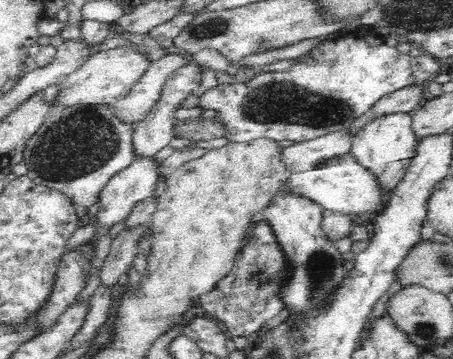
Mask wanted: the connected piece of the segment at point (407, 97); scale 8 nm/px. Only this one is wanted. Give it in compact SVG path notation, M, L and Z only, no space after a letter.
M427 82L411 83L378 100L371 110L355 119L349 129L355 134L371 117L381 113L394 113L397 111L413 113L423 105L423 101L427 97Z

